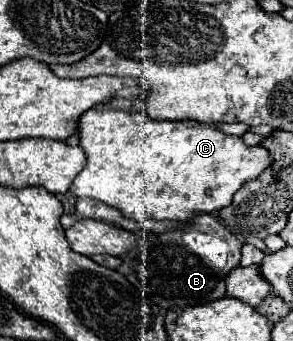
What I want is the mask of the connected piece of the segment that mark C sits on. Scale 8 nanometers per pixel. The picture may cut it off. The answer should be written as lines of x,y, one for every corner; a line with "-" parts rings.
91,108
87,112
81,114
79,118
79,146
85,150
87,154
87,166
83,168
83,172
73,180
69,192
75,198
93,198
99,202
105,202
113,208
117,208
125,218
131,220
179,220
179,222
187,222
197,214
211,214
221,210
223,206
231,204
233,194
249,180
257,178
269,164
271,164
271,156
263,146
247,146
239,136
229,136
219,132
213,126
187,126
183,122
167,122
167,120
153,120
149,116
145,116
143,112
135,110
135,112
121,112
121,110
101,110
101,108

